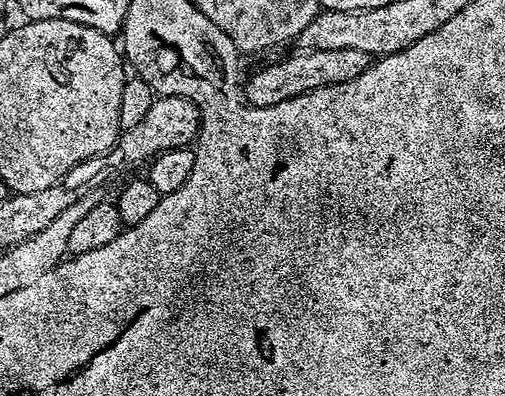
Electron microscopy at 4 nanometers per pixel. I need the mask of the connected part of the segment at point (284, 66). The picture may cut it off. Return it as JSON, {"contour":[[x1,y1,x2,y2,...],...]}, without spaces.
{"contour":[[331,47,330,49,306,49,289,53,270,65,261,65,249,78,243,81,243,97,254,107,275,107,275,103,283,103,292,97,315,91,319,87,331,87,335,83,351,83,358,75,363,75,371,63,371,55,367,51,358,51,356,47]]}

